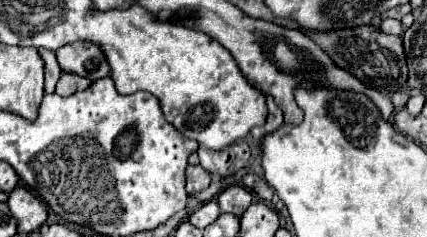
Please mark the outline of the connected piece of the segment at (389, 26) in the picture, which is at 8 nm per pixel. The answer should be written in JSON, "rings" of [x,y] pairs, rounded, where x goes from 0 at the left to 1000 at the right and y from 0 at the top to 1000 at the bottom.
{"rings":[[[899,76],[899,84],[895,84],[895,110],[890,110],[890,127],[895,127],[895,135],[904,135],[904,143],[932,143],[932,152],[941,152],[941,135],[946,135],[946,110],[941,110],[941,93],[937,93],[937,84]]]}

